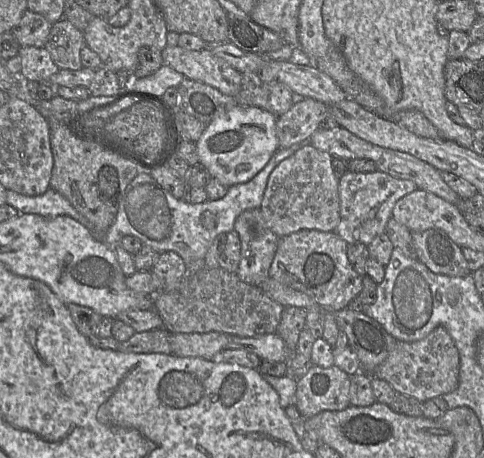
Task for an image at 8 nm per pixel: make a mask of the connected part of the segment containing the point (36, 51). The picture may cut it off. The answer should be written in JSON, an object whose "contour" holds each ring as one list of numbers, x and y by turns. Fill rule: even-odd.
{"contour":[[21,47,19,56,21,59,19,77,23,80,49,83,50,78,60,70,45,47]]}

